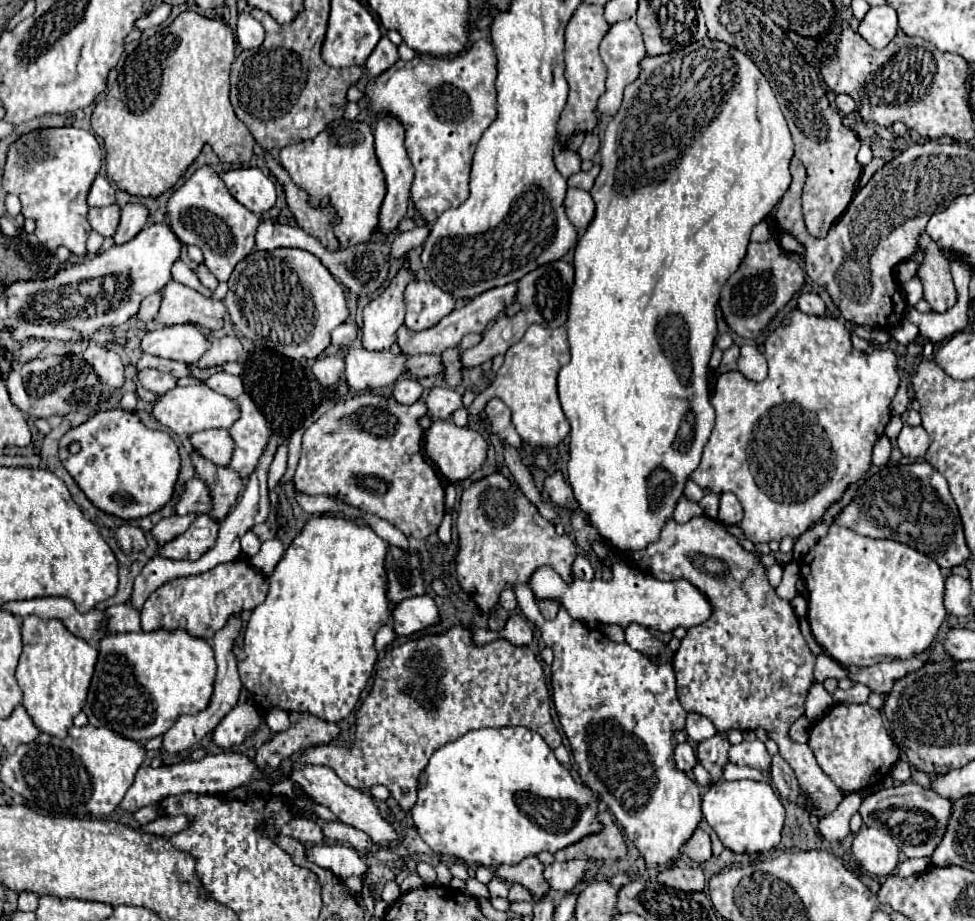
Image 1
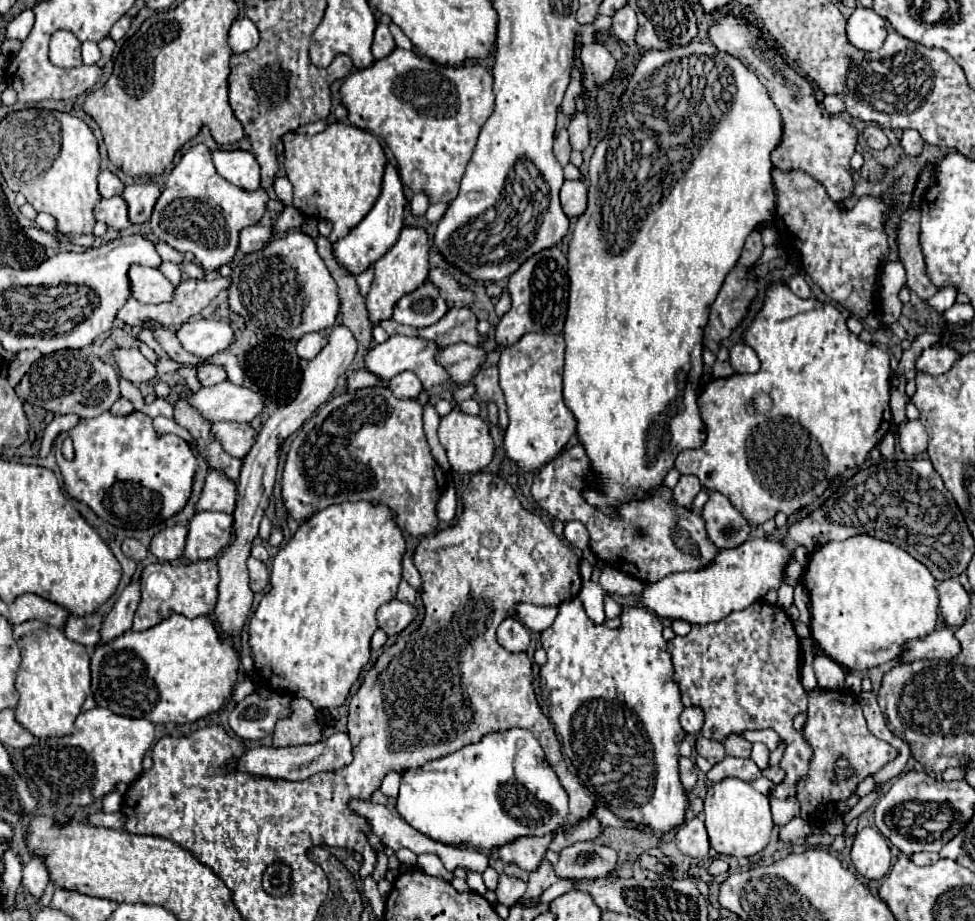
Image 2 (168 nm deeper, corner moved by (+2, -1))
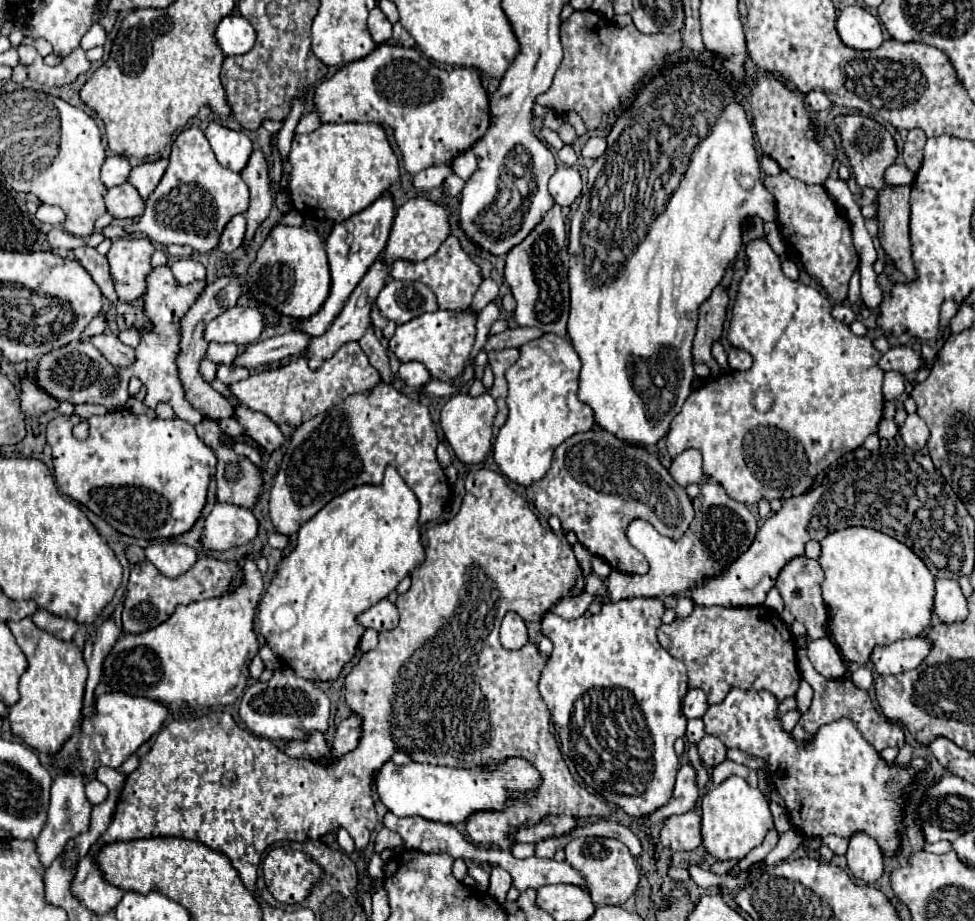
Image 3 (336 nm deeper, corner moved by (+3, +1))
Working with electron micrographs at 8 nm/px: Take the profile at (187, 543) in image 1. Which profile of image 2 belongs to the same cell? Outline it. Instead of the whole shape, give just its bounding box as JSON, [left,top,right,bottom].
[183,511,233,561]

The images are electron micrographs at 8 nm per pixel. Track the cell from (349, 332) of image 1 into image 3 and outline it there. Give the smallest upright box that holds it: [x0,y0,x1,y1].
[232,331,310,369]

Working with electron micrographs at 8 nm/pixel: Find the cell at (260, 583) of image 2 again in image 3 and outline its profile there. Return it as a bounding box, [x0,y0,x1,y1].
[104,559,263,711]

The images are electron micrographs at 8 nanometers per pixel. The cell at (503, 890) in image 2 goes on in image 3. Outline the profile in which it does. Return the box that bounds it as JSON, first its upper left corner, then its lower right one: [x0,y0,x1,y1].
[488,867,512,903]

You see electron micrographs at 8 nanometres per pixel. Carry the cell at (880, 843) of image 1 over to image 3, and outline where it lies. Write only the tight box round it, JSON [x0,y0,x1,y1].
[846,833,884,885]

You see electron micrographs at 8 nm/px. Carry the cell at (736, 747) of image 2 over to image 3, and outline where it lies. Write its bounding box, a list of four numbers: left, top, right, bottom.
[704,689,928,859]

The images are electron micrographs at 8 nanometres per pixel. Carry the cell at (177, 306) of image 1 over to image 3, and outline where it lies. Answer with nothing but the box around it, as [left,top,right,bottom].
[108,237,154,303]

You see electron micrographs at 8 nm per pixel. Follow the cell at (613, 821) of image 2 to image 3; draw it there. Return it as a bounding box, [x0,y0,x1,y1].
[650,763,700,823]

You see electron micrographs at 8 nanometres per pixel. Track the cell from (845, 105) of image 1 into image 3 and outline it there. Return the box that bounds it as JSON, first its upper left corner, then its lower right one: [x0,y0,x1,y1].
[804,91,830,111]

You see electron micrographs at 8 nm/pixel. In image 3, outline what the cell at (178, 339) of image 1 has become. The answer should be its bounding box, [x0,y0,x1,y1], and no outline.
[206,305,264,345]

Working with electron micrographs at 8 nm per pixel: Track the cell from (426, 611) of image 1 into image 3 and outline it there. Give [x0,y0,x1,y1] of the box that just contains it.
[356,599,398,631]

